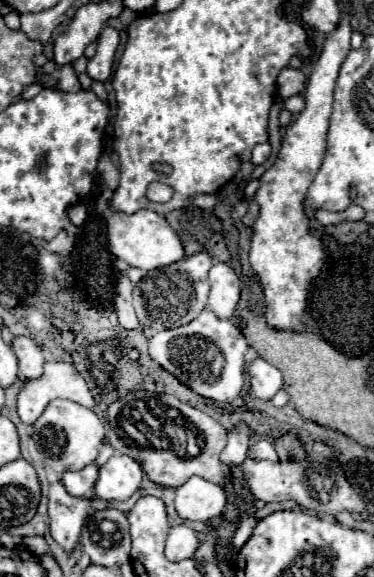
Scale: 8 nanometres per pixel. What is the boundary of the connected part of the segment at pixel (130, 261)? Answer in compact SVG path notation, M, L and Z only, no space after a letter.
M138 210L136 214L124 214L124 212L108 214L106 234L108 234L110 252L116 258L124 260L128 266L154 270L154 268L164 268L184 258L184 248L178 234L170 228L170 224L166 222L162 214L152 212L152 210Z

